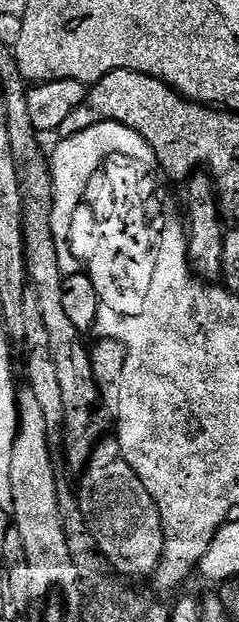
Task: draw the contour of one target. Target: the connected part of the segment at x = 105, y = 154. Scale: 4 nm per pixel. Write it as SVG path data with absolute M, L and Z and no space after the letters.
M102 120L100 124L89 126L89 130L81 130L77 134L60 139L55 148L55 157L50 157L51 181L54 186L54 198L51 202L51 233L54 236L54 245L57 248L59 268L64 275L78 275L75 259L67 254L71 242L70 232L74 222L74 211L84 202L84 196L89 191L93 174L99 171L108 157L119 151L126 152L128 158L138 156L155 156L154 150L129 126L121 126L117 122Z

